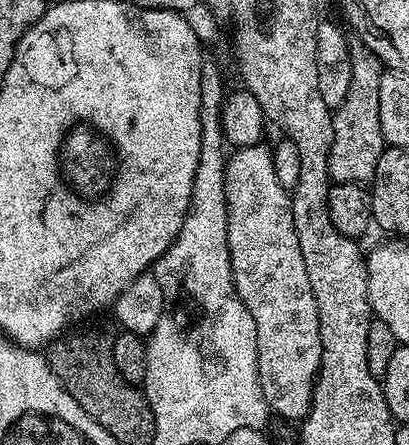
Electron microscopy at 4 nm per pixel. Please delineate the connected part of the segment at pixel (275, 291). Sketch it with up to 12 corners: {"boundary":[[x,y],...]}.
{"boundary":[[227,159],[227,247],[268,407],[302,420],[323,359],[291,195]]}

